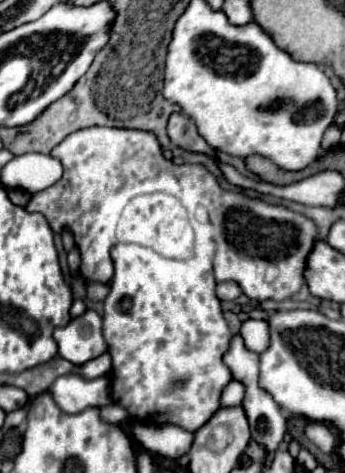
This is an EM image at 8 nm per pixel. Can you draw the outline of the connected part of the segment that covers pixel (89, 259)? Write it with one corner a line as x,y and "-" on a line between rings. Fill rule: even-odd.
106,126
82,128
68,134
50,154
64,164
64,176
54,186
32,194
26,212
44,214
56,234
62,234
64,228
74,234
82,256
80,274
84,280
102,284
112,280
110,250
118,244
116,226
130,200
142,194
166,192
176,196
188,208
194,226
204,228
216,242
216,282
232,280
250,300
278,302
296,294
306,282
306,256
310,256
310,248
320,240
314,220
286,206
224,190
214,174
200,164
176,166
164,158
158,138
152,132

